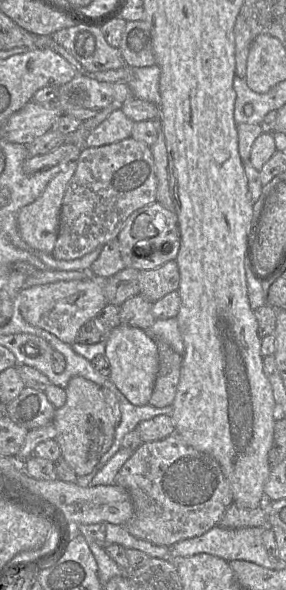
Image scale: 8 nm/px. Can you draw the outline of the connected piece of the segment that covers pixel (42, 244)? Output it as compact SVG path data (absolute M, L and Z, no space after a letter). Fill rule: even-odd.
M72 161L53 177L42 194L17 215L21 238L35 250L51 254L59 231L63 197L76 170Z

